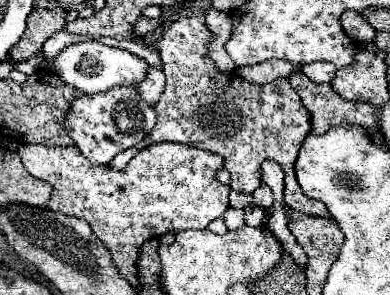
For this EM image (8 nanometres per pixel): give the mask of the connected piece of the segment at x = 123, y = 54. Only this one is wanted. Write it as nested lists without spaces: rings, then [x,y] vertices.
[[[83,41],[77,45],[65,47],[49,65],[49,69],[59,75],[67,85],[77,87],[83,93],[103,93],[107,89],[113,89],[117,85],[139,85],[145,79],[145,73],[149,65],[139,59],[137,55],[131,55],[129,51],[107,47],[99,41]]]

